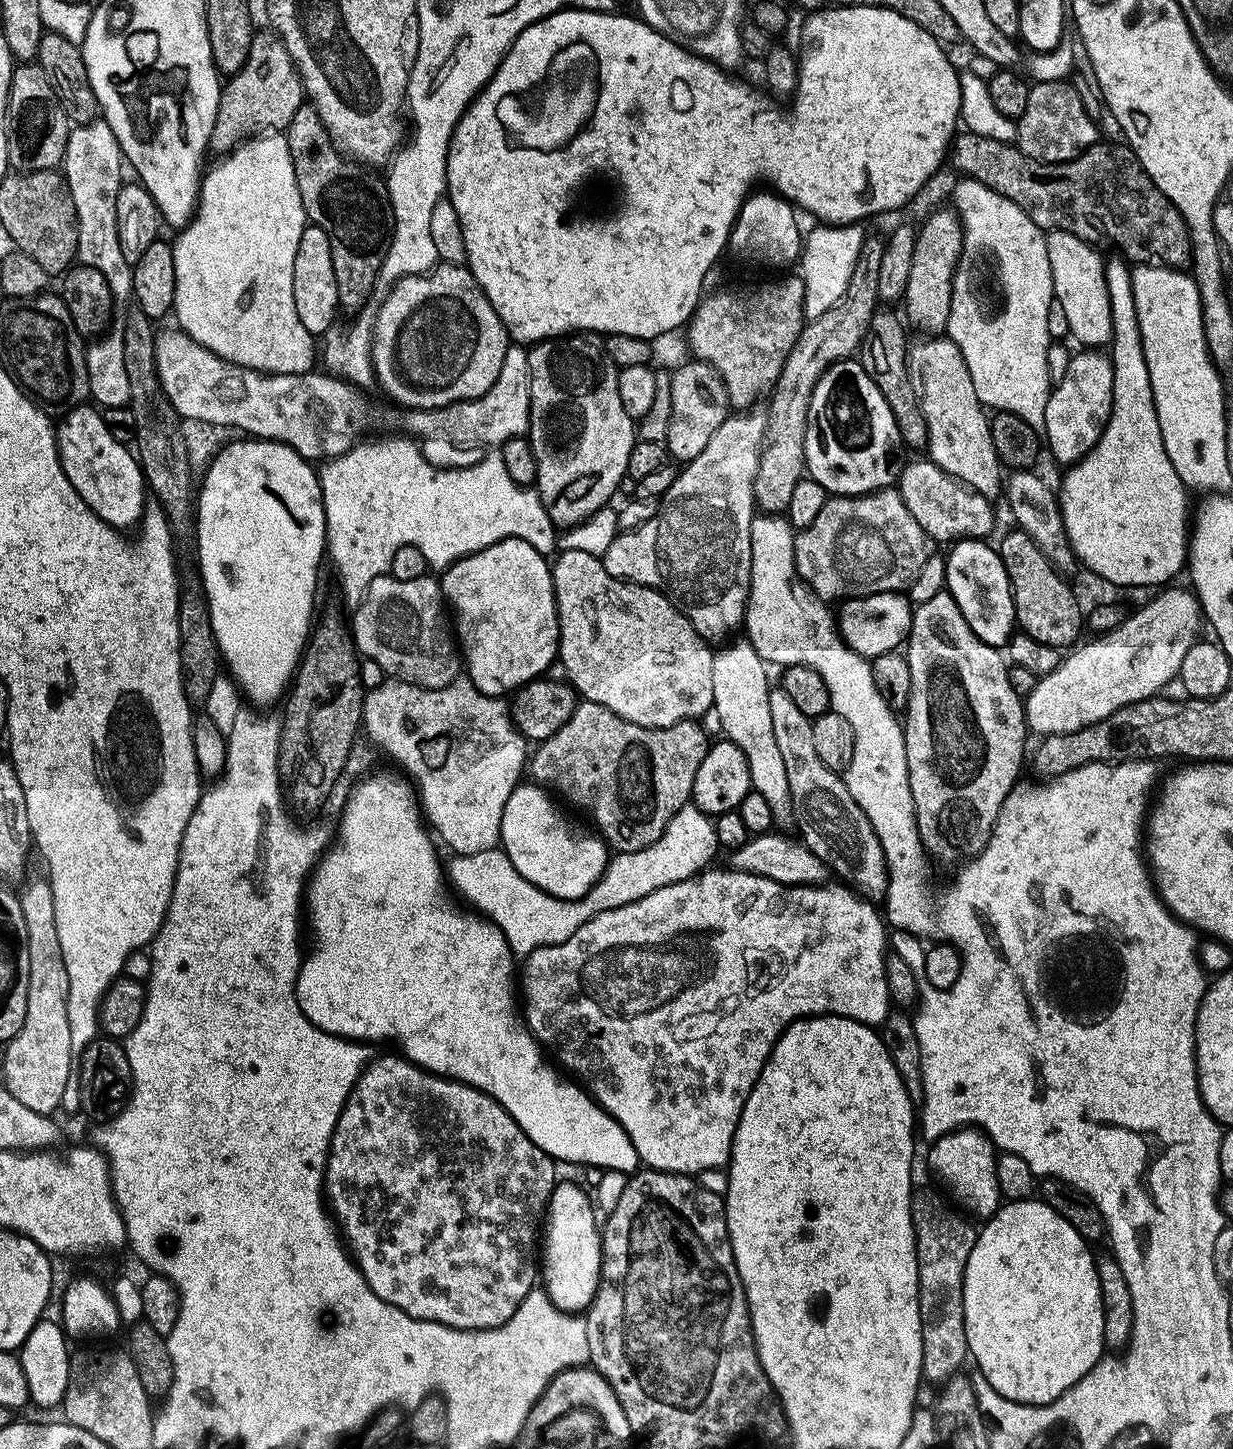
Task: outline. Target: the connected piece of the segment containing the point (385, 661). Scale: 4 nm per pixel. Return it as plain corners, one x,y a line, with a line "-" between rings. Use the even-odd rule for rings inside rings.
392,575
383,576
378,578
370,586
370,590
364,595
363,600
360,602
360,607
355,609
354,615
351,617
350,627
352,629
352,636
356,642
356,650
360,653
361,657
365,661
373,660
378,667
385,673
385,677
393,680
401,680
407,684
413,684
414,686
422,686
426,690
442,690
446,686
450,686
454,681
461,679
462,676
462,656
458,651
458,640
454,635
453,625
450,623
450,612
446,607
446,601
444,598
444,589
439,579
432,580
431,575
418,578
414,582
402,582
398,578
394,578

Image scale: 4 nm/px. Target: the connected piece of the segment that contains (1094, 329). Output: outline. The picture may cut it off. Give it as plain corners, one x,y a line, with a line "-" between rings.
1056,231
1047,235
1047,252
1050,254
1051,270
1054,271
1056,302
1066,313
1069,333
1083,347
1102,348
1112,340
1113,315
1110,314
1109,288
1106,286
1105,261
1101,260
1099,252
1093,245
1078,239
1072,232

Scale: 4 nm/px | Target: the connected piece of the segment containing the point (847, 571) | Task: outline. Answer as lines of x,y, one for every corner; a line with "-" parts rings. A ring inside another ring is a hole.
899,491
870,496
832,496
814,524
796,537
796,575
825,602
859,600
862,596
903,593
934,555
933,541
918,526

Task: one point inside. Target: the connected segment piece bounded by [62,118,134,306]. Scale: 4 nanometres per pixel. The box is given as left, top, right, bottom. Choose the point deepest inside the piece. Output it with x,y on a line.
94,165

